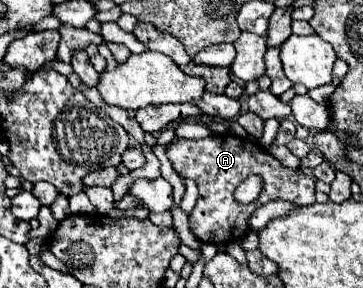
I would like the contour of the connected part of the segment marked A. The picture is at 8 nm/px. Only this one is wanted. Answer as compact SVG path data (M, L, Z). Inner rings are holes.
M231 133L207 139L183 139L175 135L173 141L167 145L167 157L181 177L193 179L199 187L199 201L193 213L189 215L191 231L199 241L225 245L243 239L249 231L249 217L253 215L253 211L273 199L285 199L297 205L315 203L315 177L305 175L303 171L283 167L271 153L267 153L261 145L257 145L251 139L241 139ZM249 173L261 175L265 187L257 201L243 205L235 201L233 191Z

